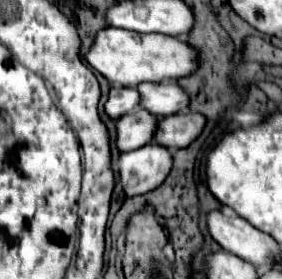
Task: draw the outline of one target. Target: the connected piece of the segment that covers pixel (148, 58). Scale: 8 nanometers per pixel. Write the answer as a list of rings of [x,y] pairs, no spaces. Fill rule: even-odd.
[[[103,29],[99,31],[91,51],[87,53],[87,61],[111,83],[121,87],[137,87],[139,83],[161,83],[163,79],[181,79],[199,67],[199,53],[189,43],[167,37],[167,35],[145,35],[127,29]]]

